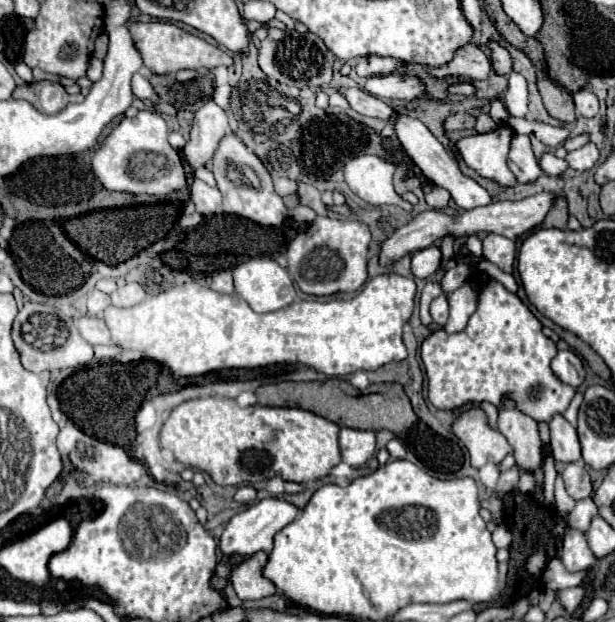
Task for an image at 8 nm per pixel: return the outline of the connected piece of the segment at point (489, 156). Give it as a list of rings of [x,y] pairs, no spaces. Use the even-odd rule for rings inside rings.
[[[499,123],[497,129],[489,133],[477,133],[471,137],[463,137],[455,143],[461,157],[471,157],[471,169],[501,185],[515,187],[515,177],[507,167],[507,153],[511,149],[513,129],[507,123]]]

